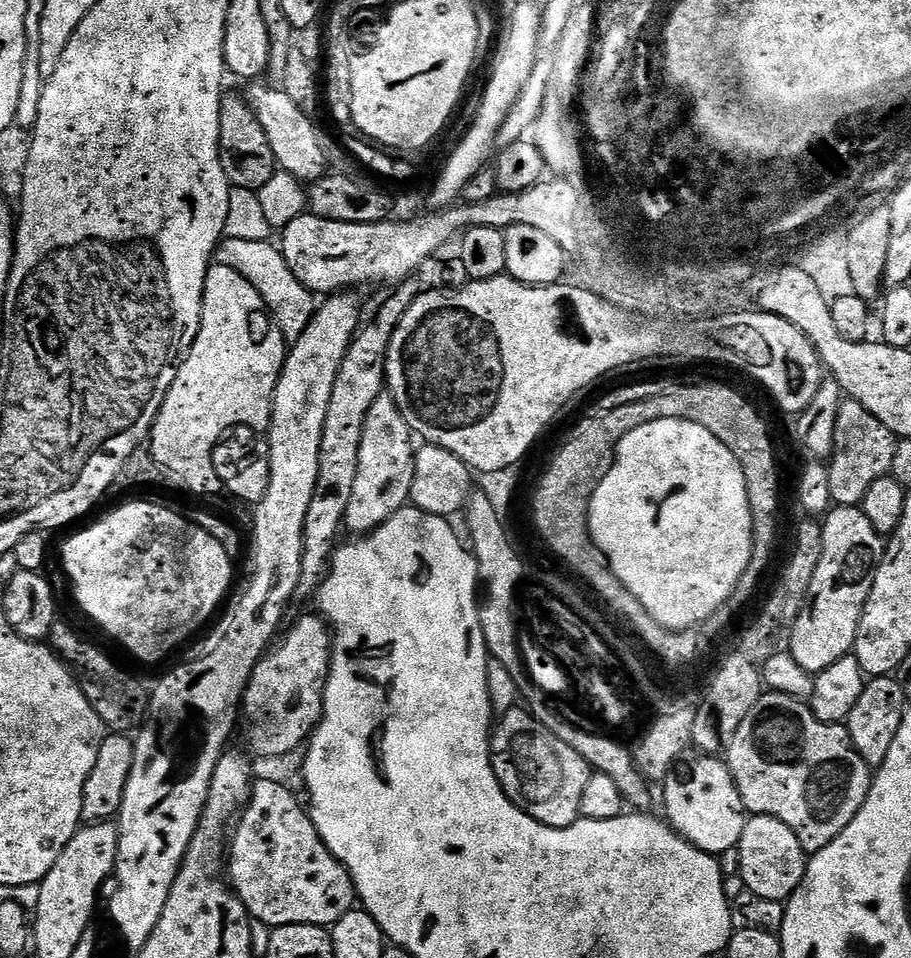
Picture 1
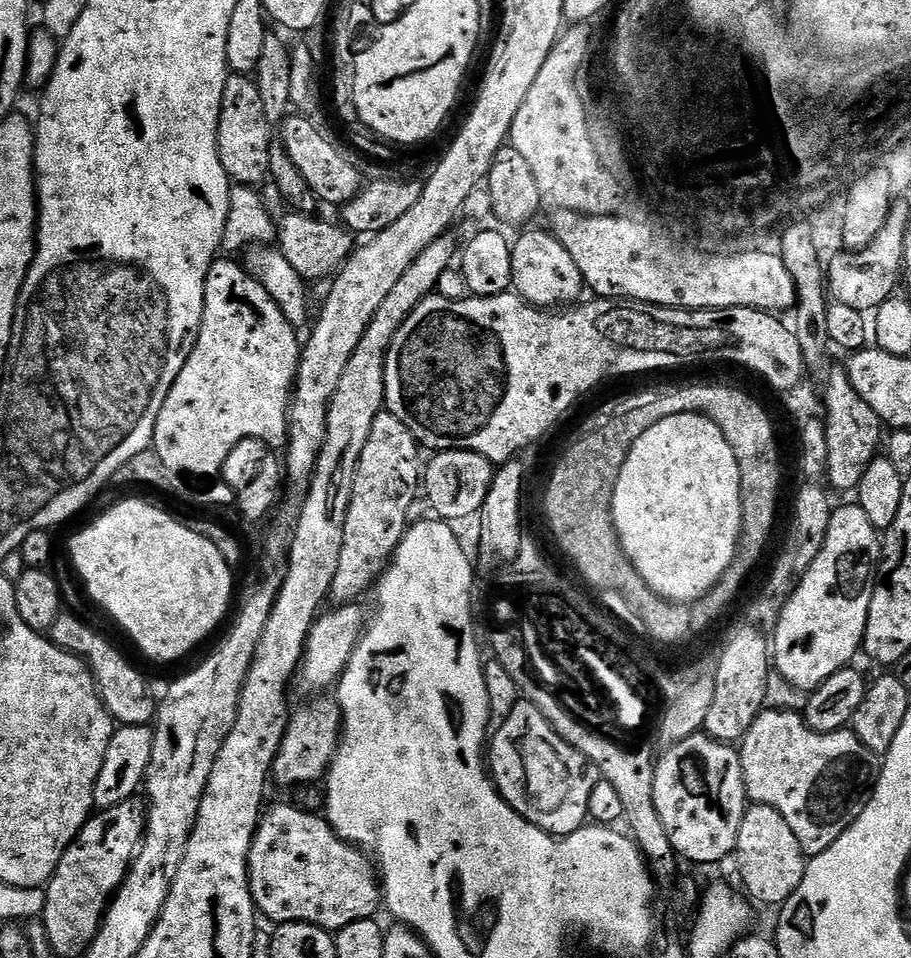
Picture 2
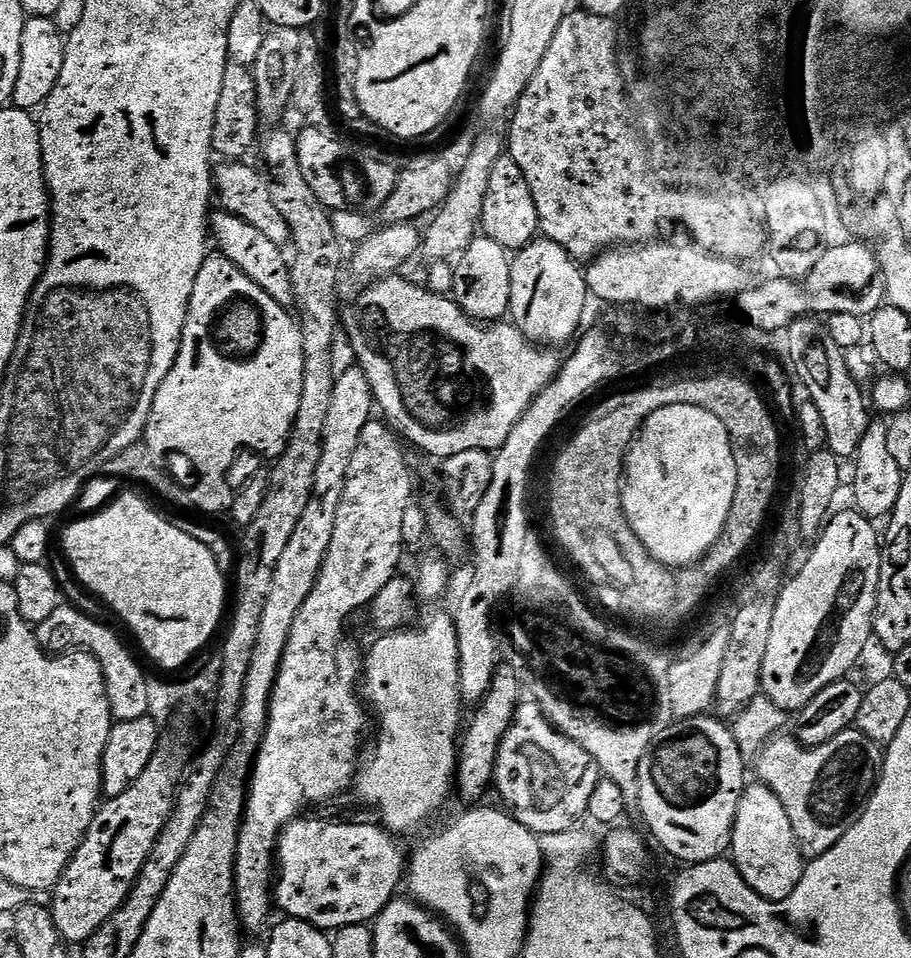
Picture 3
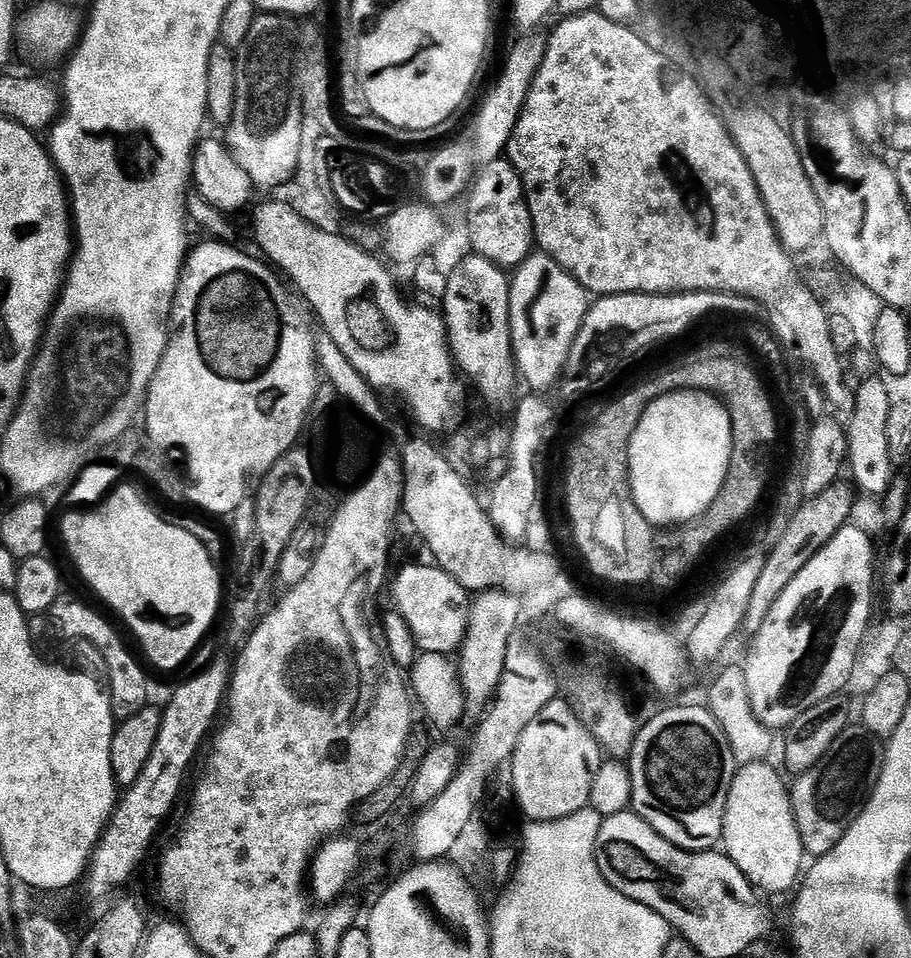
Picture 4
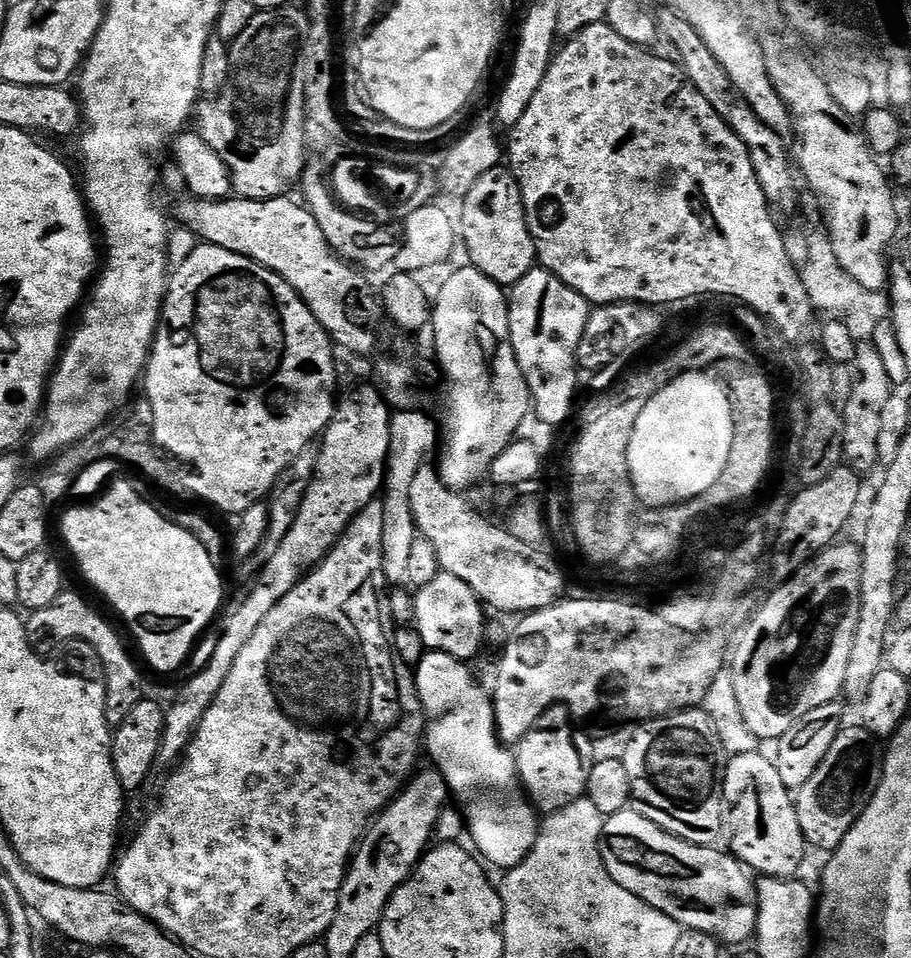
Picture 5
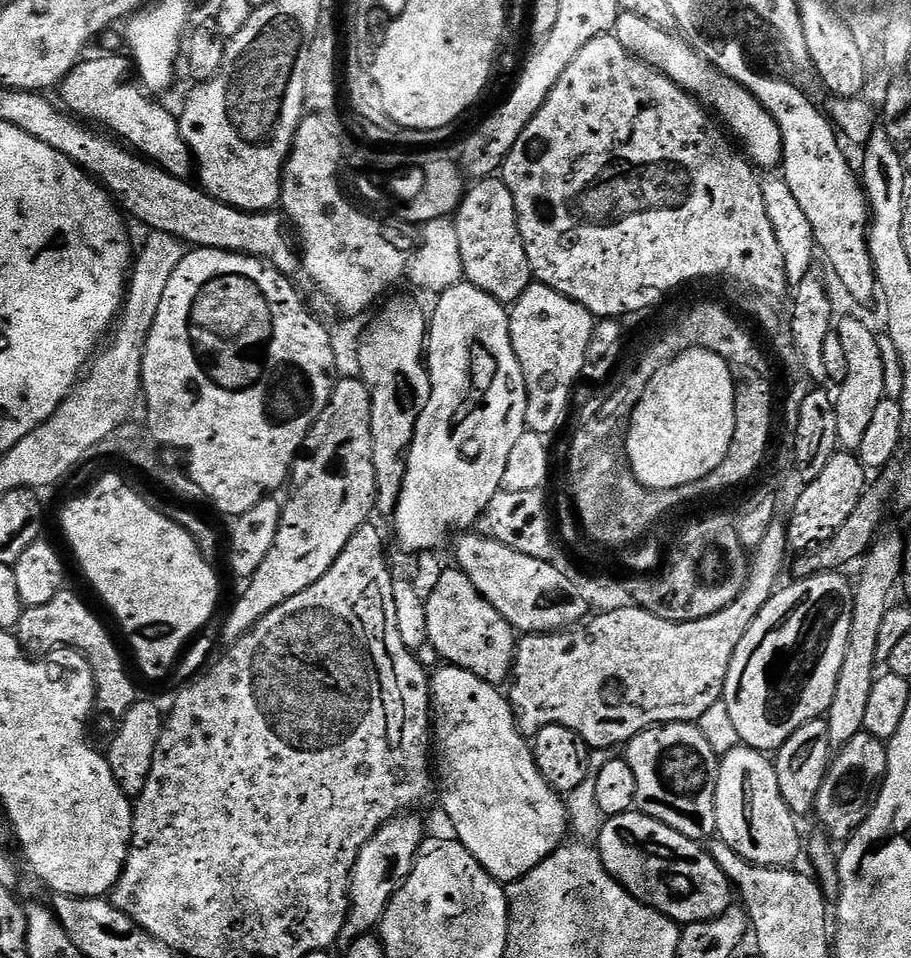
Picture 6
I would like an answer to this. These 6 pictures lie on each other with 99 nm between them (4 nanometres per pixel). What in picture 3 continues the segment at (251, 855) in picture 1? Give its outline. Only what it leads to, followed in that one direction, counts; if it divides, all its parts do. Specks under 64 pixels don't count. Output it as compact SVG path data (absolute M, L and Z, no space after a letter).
M297 818L288 824L281 831L278 837L278 843L275 848L275 859L278 861L278 875L274 880L274 904L275 907L284 911L285 917L294 920L305 920L307 924L312 924L315 928L321 930L333 930L332 928L352 928L355 924L371 925L379 916L381 910L389 904L397 895L396 887L401 887L402 881L406 876L406 852L400 849L400 844L395 835L389 832L387 828L379 823L373 824L339 824L336 820L304 820L305 818Z

